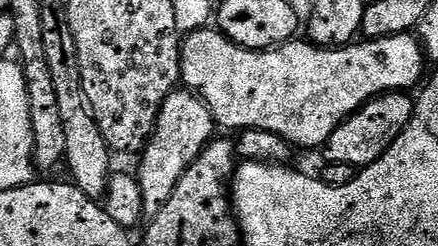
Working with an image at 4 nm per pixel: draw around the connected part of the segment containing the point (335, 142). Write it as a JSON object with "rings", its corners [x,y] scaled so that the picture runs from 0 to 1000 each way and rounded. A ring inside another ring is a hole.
{"rings":[[[932,374],[879,378],[872,394],[858,394],[820,451],[804,459],[765,533],[756,533],[756,565],[737,598],[742,654],[753,671],[765,663],[792,663],[831,679],[863,654],[874,626],[920,549],[929,500],[943,480],[947,411]]]}

